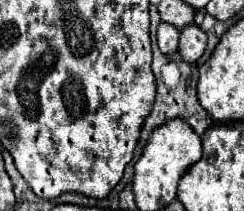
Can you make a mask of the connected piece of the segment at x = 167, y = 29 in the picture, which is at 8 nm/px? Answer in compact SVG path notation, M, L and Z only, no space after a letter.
M161 23L157 29L157 45L159 45L161 53L165 53L165 55L175 53L177 43L179 43L179 29L169 23Z

